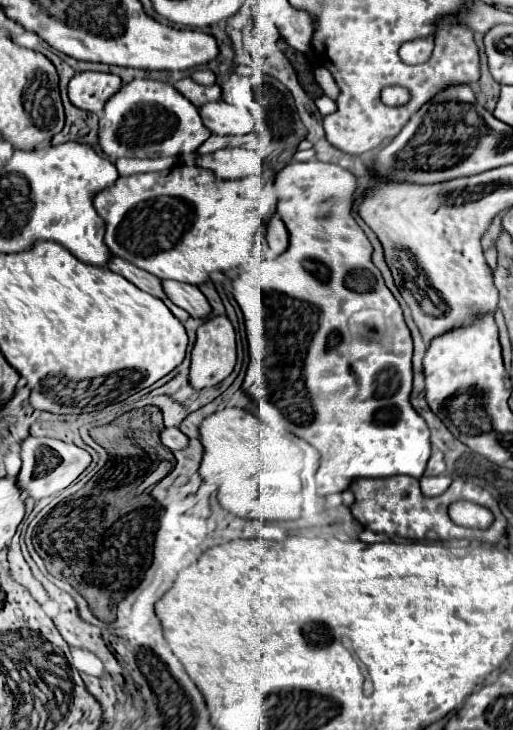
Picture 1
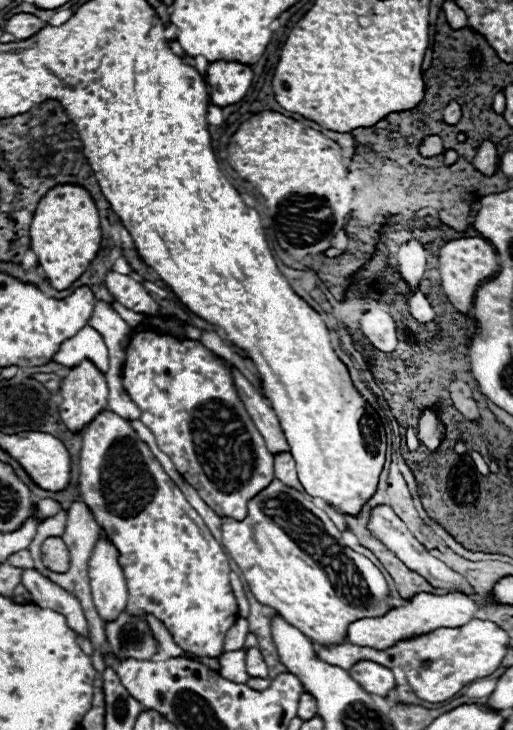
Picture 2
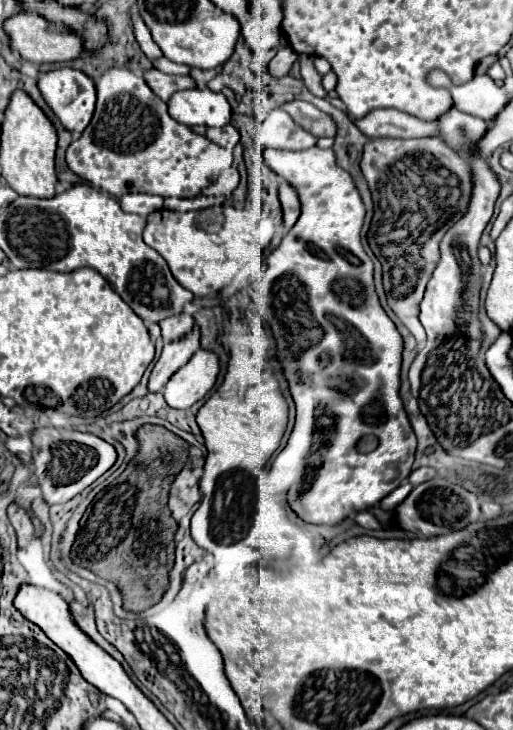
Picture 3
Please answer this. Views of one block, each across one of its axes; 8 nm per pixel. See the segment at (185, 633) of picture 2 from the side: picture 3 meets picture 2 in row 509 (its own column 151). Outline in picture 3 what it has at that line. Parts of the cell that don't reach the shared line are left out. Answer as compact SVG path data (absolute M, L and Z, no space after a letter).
M106 70L96 80L96 90L98 102L94 118L82 132L82 136L76 138L66 150L66 162L70 170L88 180L92 186L102 188L114 198L120 198L120 194L128 190L128 182L132 182L136 190L146 190L148 194L160 194L164 198L192 198L200 194L202 188L210 186L214 178L220 174L220 170L226 168L226 150L210 142L208 138L194 134L188 126L176 122L168 114L166 102L162 102L152 92L152 88L146 84L142 76L136 76L130 70Z

